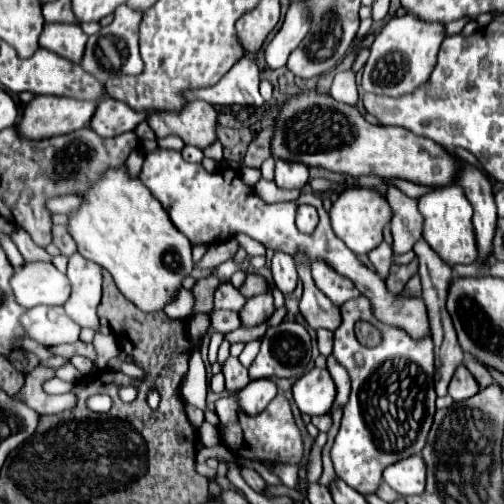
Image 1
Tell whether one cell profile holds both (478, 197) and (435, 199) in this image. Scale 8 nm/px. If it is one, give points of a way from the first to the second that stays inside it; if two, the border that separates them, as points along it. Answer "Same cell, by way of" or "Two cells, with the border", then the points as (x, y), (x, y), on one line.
Two cells, with the border (456, 182), (464, 189), (464, 194), (473, 208), (472, 224), (475, 230), (478, 249), (477, 262)

